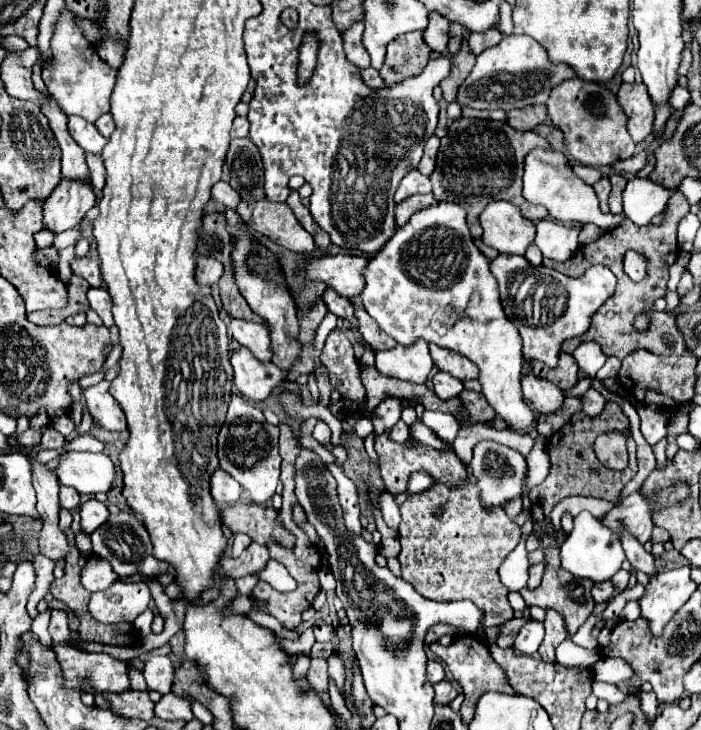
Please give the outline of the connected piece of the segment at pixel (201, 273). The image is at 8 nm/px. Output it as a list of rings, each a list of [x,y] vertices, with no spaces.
[[[198,257],[196,259],[196,281],[200,285],[214,285],[222,275],[222,263],[212,257]]]

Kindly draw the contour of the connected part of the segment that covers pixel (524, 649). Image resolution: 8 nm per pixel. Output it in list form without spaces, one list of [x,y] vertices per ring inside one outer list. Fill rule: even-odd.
[[[540,621],[526,623],[514,641],[514,649],[524,655],[536,655],[542,639],[544,639],[544,623]]]

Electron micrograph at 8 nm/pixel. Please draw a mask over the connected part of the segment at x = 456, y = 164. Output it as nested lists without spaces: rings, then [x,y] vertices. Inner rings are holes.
[[[460,117],[452,121],[446,137],[442,137],[436,169],[430,177],[432,193],[438,201],[452,201],[468,211],[468,227],[472,237],[482,235],[478,217],[484,207],[494,201],[514,203],[522,209],[526,219],[546,219],[548,211],[544,211],[544,207],[532,205],[522,197],[524,157],[534,147],[548,147],[548,141],[534,131],[514,131],[506,121]]]

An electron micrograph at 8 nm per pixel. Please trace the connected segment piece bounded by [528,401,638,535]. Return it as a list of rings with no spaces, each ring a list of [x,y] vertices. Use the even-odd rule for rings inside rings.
[[[608,401],[604,411],[596,417],[586,417],[584,413],[574,413],[572,421],[562,427],[560,431],[550,437],[548,445],[548,457],[550,457],[550,473],[548,477],[536,485],[530,493],[530,505],[532,505],[532,519],[534,529],[542,529],[548,535],[556,535],[552,523],[550,523],[550,511],[552,507],[562,501],[566,495],[584,495],[584,497],[598,497],[606,501],[618,501],[620,491],[626,487],[626,483],[636,475],[638,461],[636,461],[636,445],[632,439],[628,439],[628,453],[630,453],[630,465],[624,471],[612,471],[594,455],[594,439],[604,431],[628,431],[628,417],[622,413],[620,405],[614,401]]]

